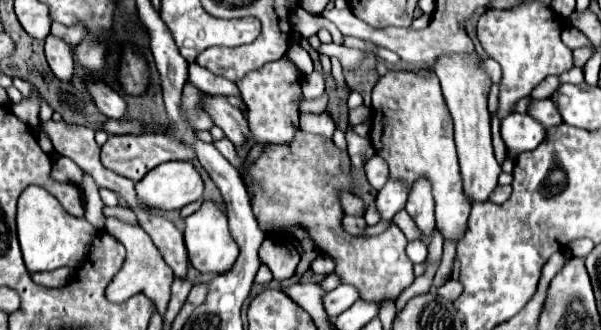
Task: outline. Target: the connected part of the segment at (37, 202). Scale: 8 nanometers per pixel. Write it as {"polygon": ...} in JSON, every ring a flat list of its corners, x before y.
{"polygon":[[29,186,17,202,17,236,23,252,23,260,29,272,55,270,61,266,75,268,87,256,91,240,95,238,97,228,91,226,85,218,75,218,65,212,55,196,51,196,41,186]]}

